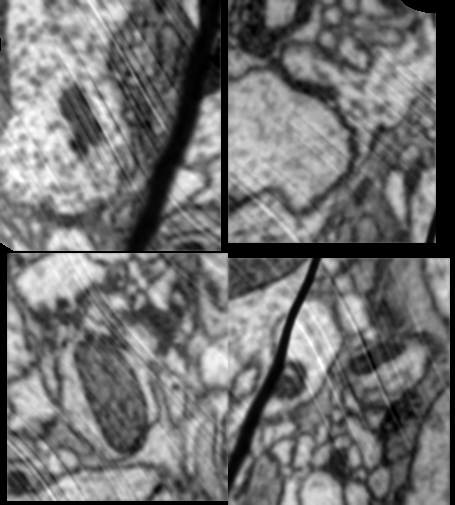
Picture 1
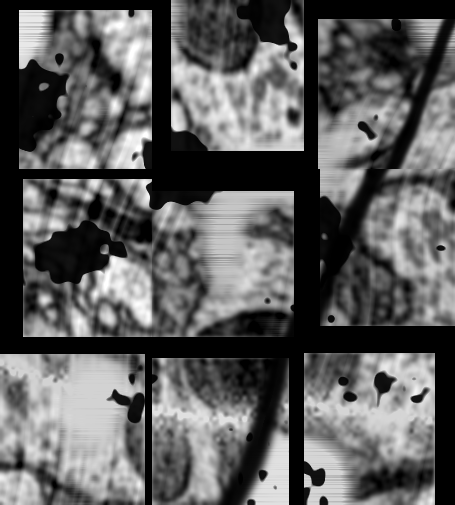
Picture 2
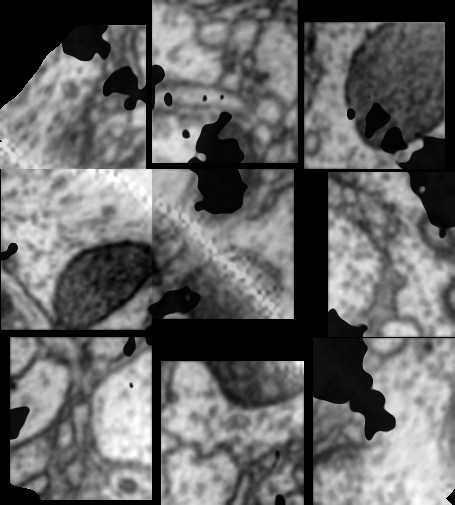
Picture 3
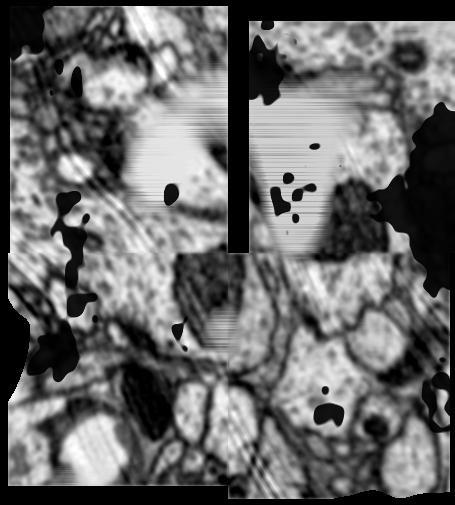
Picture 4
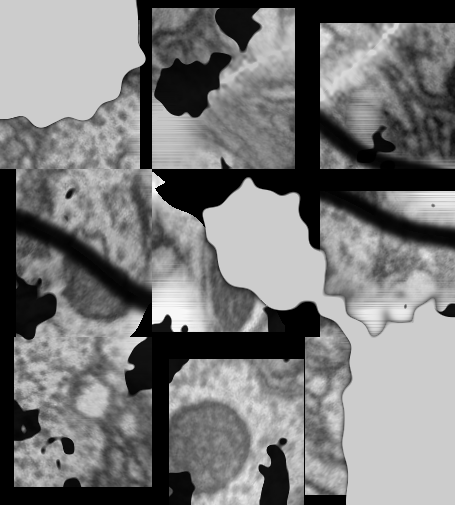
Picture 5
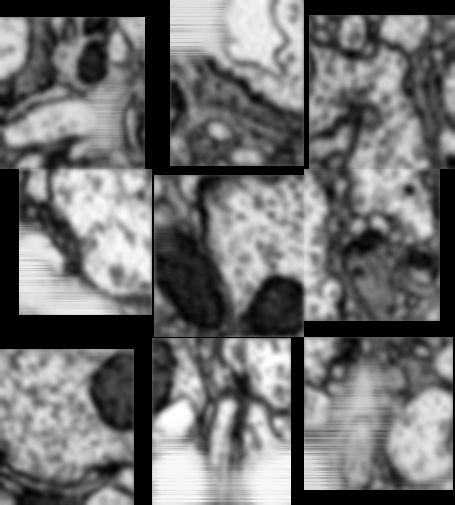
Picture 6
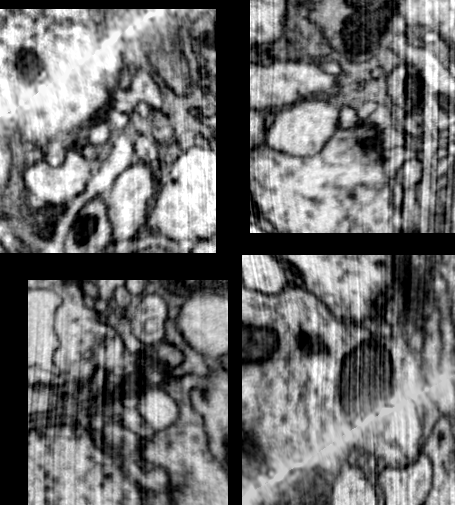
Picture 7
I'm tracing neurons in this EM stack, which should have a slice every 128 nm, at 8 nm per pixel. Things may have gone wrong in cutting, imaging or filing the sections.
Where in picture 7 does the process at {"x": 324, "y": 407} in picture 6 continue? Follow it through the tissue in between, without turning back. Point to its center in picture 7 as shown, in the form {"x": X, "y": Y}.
{"x": 60, "y": 184}

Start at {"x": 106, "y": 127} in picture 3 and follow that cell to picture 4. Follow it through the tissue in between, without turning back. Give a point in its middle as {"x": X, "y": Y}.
{"x": 66, "y": 142}

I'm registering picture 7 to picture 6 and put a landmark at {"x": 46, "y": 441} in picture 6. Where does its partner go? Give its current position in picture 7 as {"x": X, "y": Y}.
{"x": 293, "y": 443}

